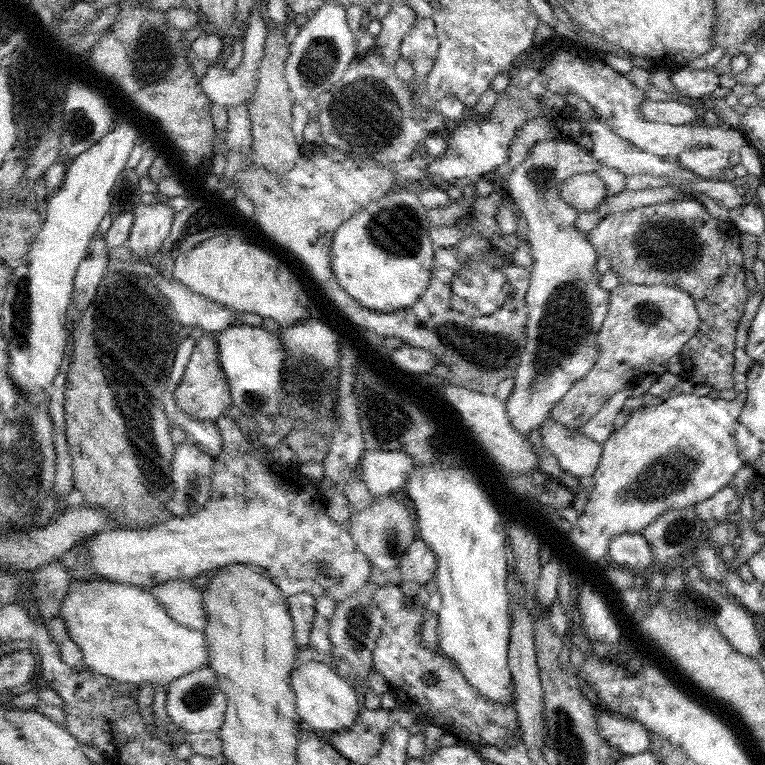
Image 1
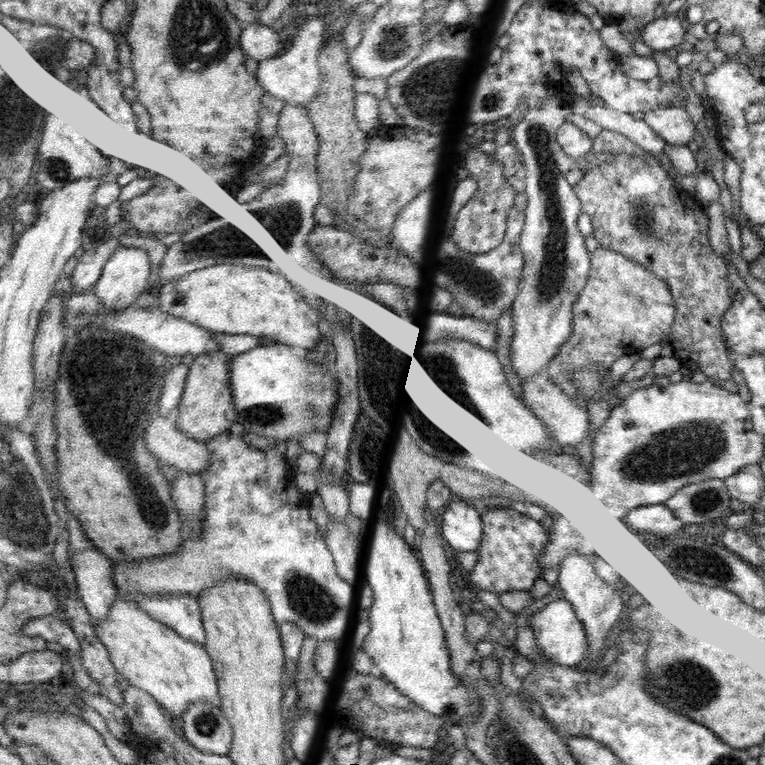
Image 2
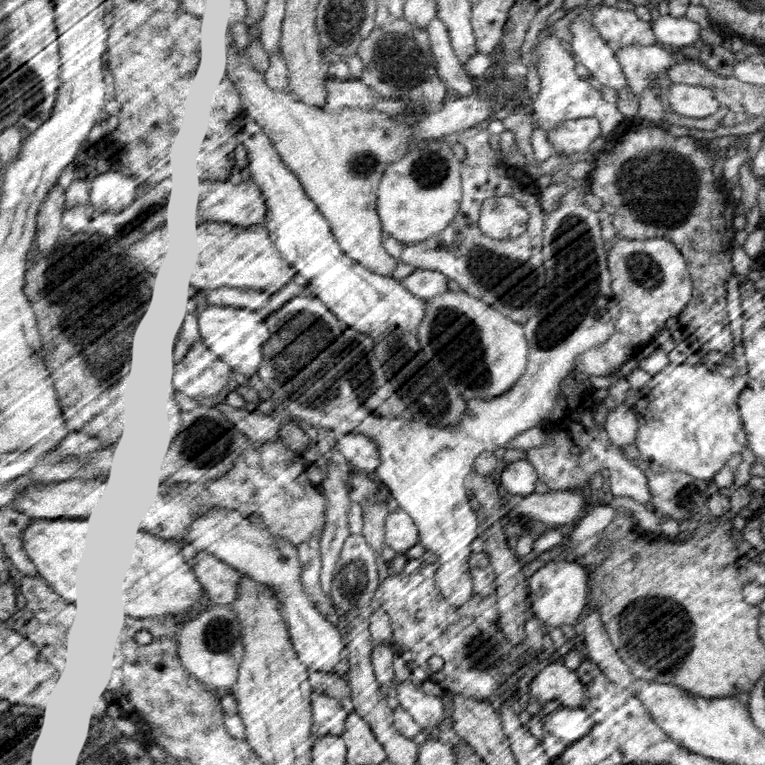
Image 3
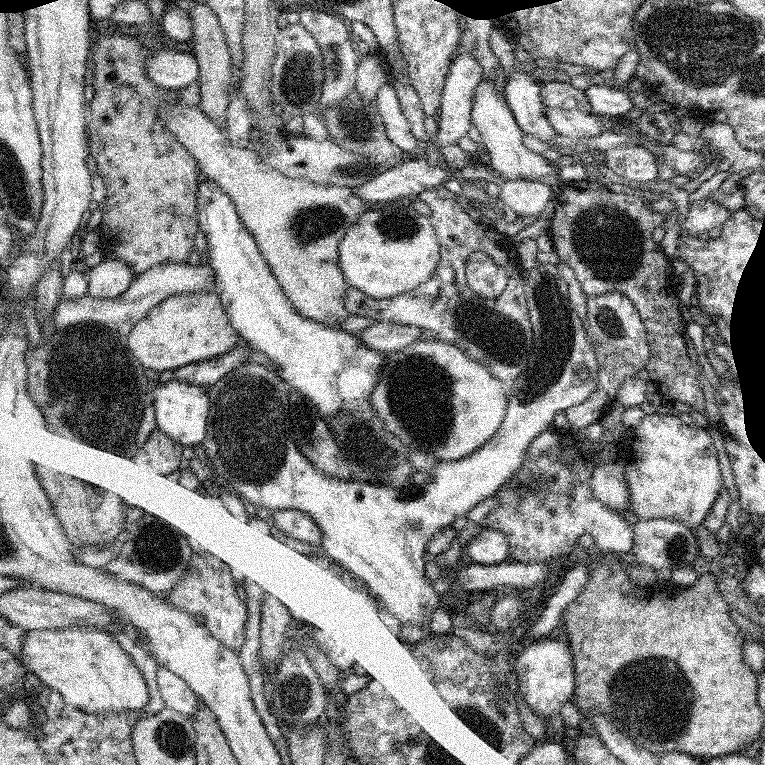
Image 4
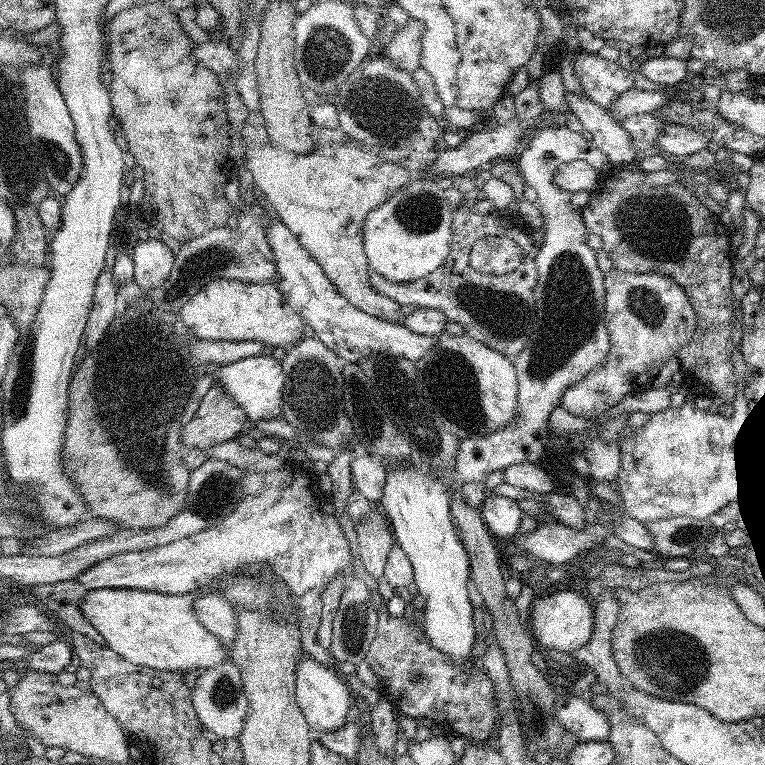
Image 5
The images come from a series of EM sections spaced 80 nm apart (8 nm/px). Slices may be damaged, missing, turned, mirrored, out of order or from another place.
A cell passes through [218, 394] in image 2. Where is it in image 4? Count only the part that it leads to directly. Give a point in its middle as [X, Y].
[159, 456]

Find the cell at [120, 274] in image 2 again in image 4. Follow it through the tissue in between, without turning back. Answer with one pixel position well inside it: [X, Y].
[107, 279]

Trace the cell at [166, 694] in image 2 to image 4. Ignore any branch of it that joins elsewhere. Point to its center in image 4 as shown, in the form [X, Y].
[87, 664]

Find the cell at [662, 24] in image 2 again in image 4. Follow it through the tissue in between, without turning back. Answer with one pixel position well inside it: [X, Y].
[605, 101]

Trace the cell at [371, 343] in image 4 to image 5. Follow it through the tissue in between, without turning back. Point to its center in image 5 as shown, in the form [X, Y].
[426, 322]

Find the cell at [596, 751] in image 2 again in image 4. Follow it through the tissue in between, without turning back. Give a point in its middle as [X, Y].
[547, 760]

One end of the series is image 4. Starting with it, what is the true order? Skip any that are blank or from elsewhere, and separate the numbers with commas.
4, 3, 5, 1, 2

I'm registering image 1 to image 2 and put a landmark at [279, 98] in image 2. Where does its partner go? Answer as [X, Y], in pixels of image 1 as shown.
[228, 112]

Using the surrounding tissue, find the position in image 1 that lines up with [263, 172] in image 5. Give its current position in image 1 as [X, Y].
[241, 182]

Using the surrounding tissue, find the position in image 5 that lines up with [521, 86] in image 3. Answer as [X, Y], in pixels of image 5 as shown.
[509, 137]

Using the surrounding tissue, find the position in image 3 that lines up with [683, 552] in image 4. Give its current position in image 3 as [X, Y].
[690, 501]

